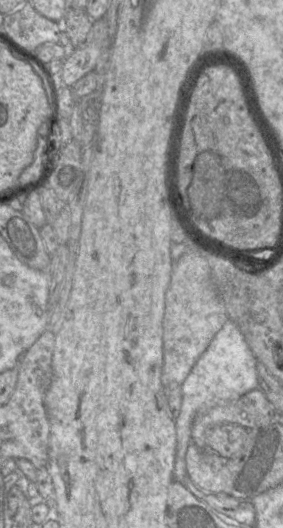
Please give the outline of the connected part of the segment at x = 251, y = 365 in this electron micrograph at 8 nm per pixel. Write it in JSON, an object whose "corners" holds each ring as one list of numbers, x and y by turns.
{"corners":[[228,319,213,337,181,385,182,405,179,415,175,418,177,448,174,480,185,486,186,480,190,479,187,474,185,458,187,449,192,443,191,431,195,417,209,407,236,400,258,388,257,362,237,325]]}

